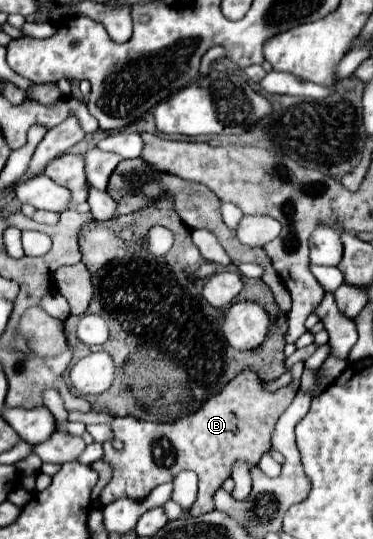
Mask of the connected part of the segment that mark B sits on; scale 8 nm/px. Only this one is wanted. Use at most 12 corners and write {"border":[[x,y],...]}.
{"border":[[253,371],[175,423],[113,419],[99,501],[199,475],[191,515],[261,459],[295,391]]}

